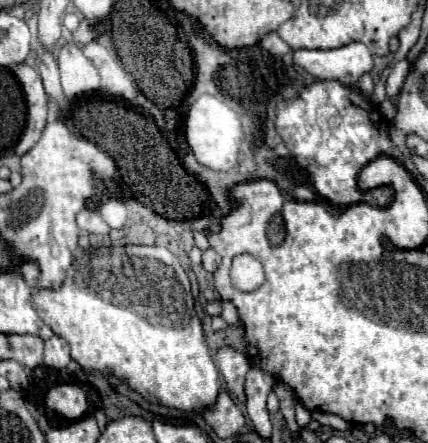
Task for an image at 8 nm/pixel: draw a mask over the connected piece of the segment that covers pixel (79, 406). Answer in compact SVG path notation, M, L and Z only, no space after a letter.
M75 384L58 385L48 391L46 407L62 417L82 417L86 411L86 393Z

